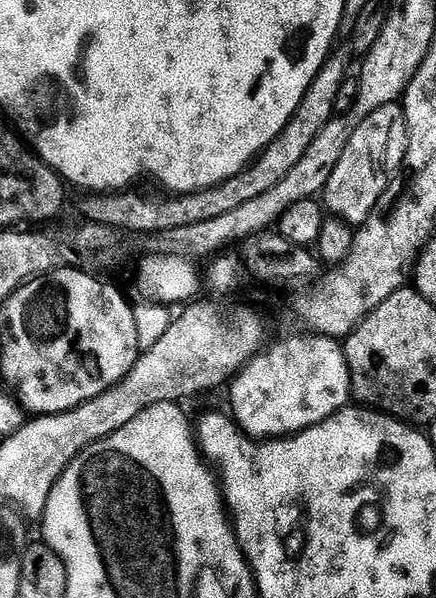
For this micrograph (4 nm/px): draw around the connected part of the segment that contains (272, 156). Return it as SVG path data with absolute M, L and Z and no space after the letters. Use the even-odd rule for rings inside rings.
M348 43L339 44L326 59L316 81L303 97L300 109L293 115L292 121L285 127L284 132L280 133L280 137L272 145L266 147L245 170L220 186L186 195L163 195L164 197L160 199L154 195L145 198L134 189L113 192L115 199L122 199L122 203L114 207L114 211L118 211L118 223L115 223L113 228L123 232L156 233L159 231L159 233L165 233L174 228L184 228L190 224L226 214L246 201L266 193L268 189L274 188L288 175L301 157L304 157L304 153L308 151L320 130L326 127L335 116L339 91L351 74L352 61L354 61L353 46Z

